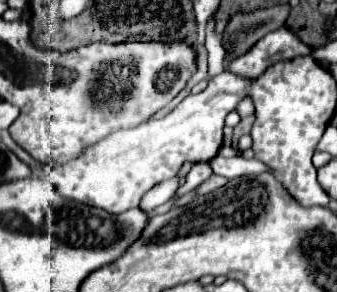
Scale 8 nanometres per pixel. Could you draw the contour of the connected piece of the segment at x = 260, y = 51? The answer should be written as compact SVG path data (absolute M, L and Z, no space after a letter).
M286 24L274 32L268 32L260 42L256 42L246 54L236 58L226 70L240 74L240 76L250 76L256 78L260 76L270 64L286 58L296 58L296 56L310 56L312 48L302 44Z

